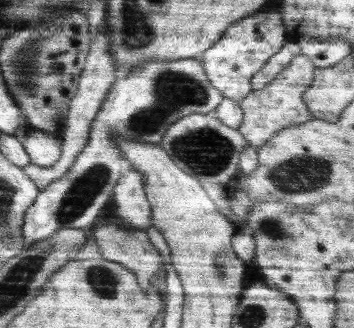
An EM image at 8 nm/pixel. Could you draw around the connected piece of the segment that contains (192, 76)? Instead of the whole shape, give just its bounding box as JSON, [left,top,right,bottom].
[24,56,223,246]

